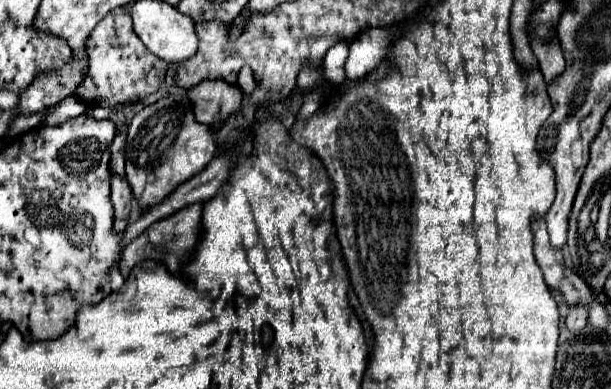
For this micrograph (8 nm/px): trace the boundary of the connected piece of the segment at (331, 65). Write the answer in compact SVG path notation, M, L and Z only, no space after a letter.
M341 40L337 42L325 56L325 76L327 76L327 82L331 86L339 86L345 82L345 76L341 74L341 66L345 64L345 54L349 50L349 42Z

